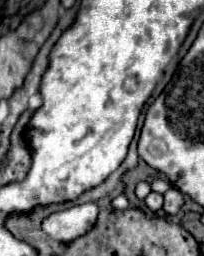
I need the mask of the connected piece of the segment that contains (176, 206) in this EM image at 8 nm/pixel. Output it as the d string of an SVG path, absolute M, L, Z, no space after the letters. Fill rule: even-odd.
M169 189L163 197L165 197L163 211L165 211L167 215L175 215L175 213L181 209L181 205L183 205L183 195L181 195L181 191L179 191L179 189Z

